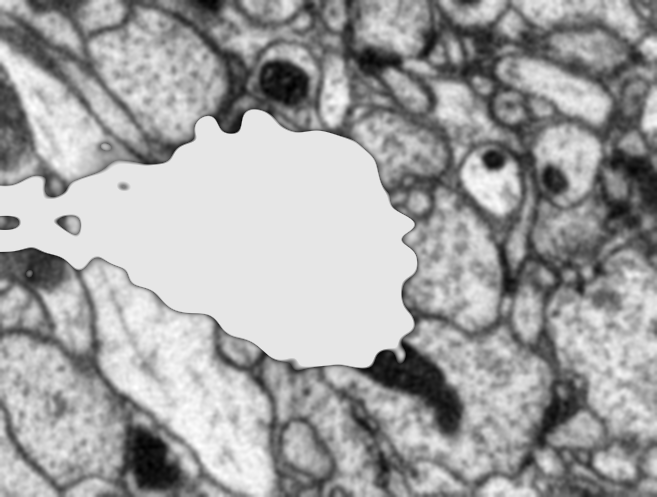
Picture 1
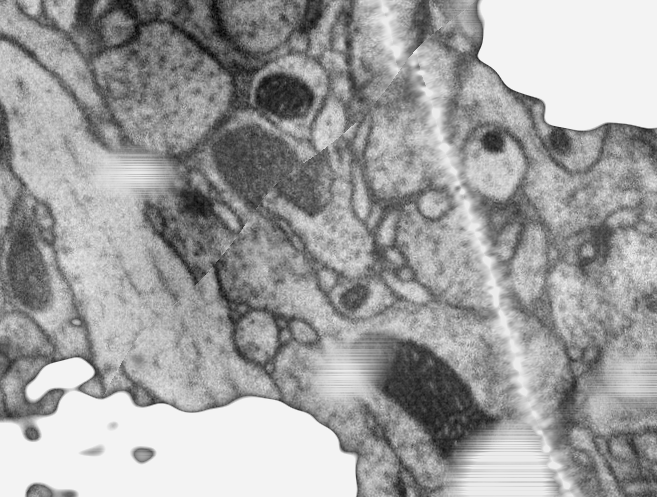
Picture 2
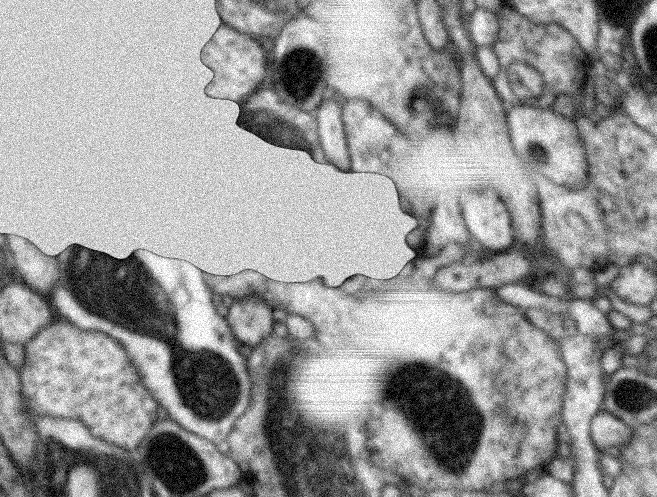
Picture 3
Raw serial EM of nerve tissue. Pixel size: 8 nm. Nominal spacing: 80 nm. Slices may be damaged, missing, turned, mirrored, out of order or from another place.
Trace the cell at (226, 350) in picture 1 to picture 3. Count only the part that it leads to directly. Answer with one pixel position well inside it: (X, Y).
(251, 321)

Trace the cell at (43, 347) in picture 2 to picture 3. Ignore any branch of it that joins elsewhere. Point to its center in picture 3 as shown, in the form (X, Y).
(21, 313)

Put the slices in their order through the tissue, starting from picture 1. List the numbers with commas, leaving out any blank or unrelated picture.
1, 2, 3

